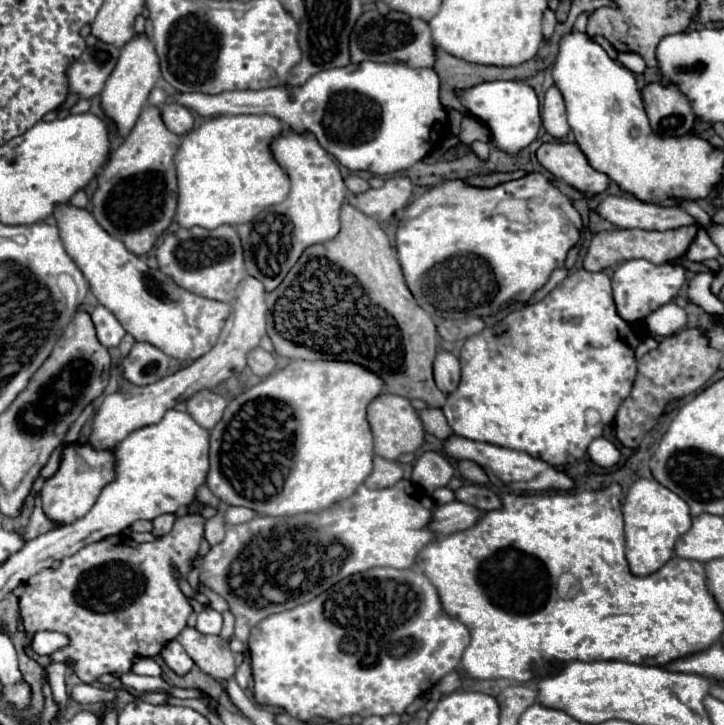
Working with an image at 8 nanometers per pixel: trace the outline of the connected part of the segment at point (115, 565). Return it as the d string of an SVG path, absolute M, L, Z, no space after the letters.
M184 514L176 518L170 534L144 544L134 542L128 534L108 536L84 546L70 558L64 558L56 570L48 568L34 574L24 584L18 598L26 634L32 636L36 630L58 630L68 634L68 650L58 650L52 654L52 660L76 660L74 672L80 680L86 680L86 684L92 684L108 672L130 672L132 658L136 656L154 658L166 642L174 640L186 628L186 620L192 614L190 600L180 590L180 578L186 580L192 570L192 560L196 558L204 538L204 522L206 520L200 514Z

